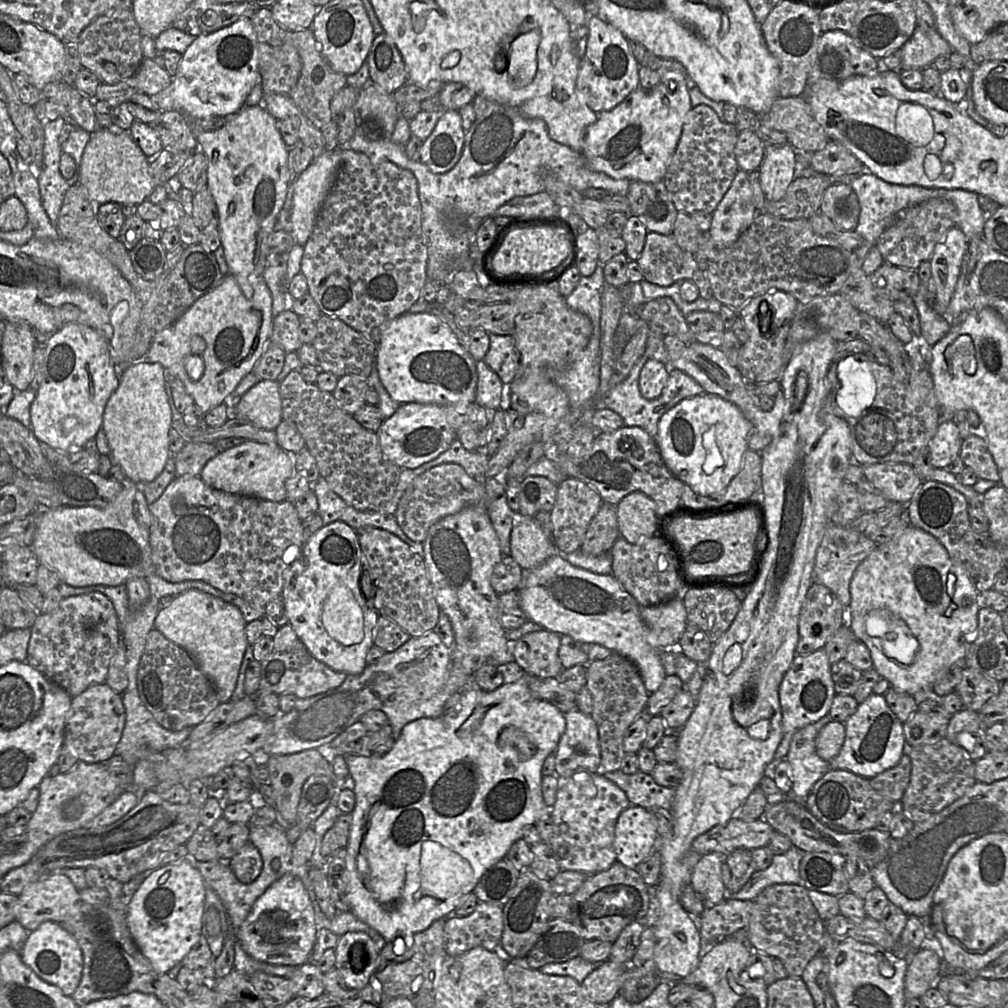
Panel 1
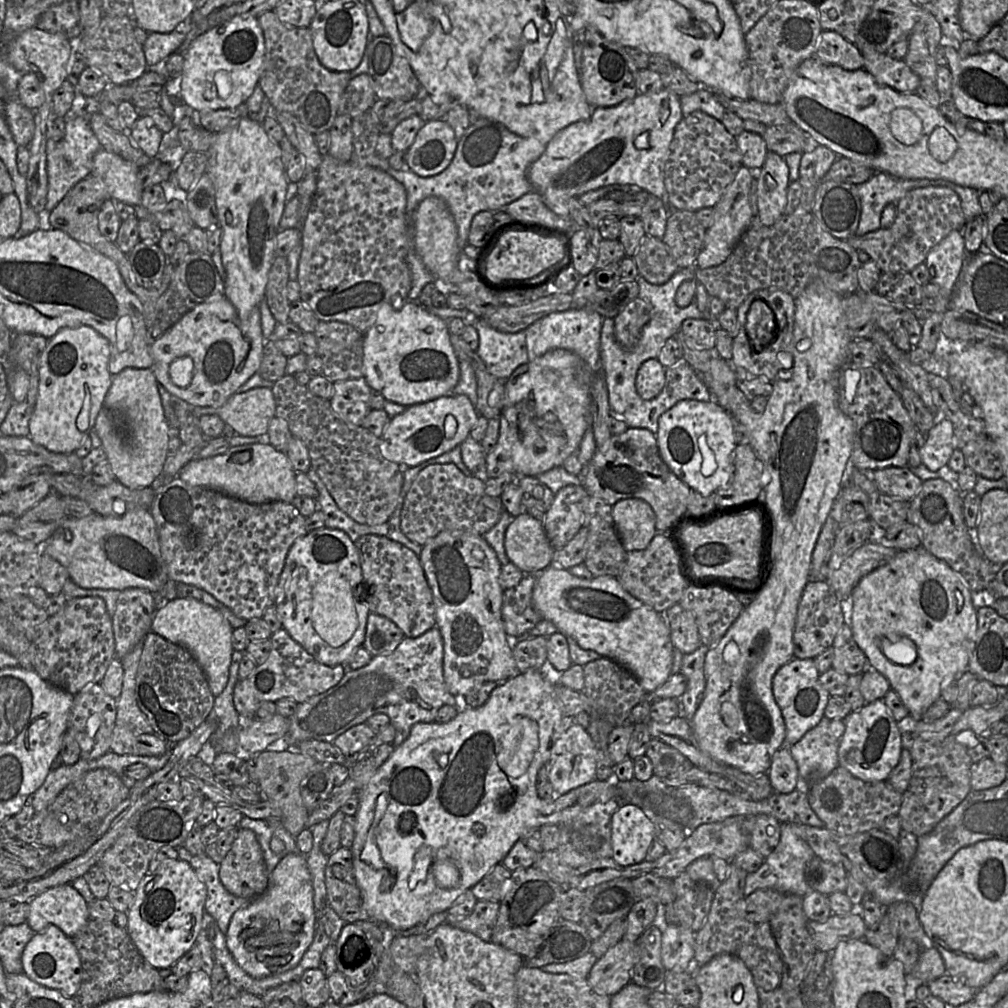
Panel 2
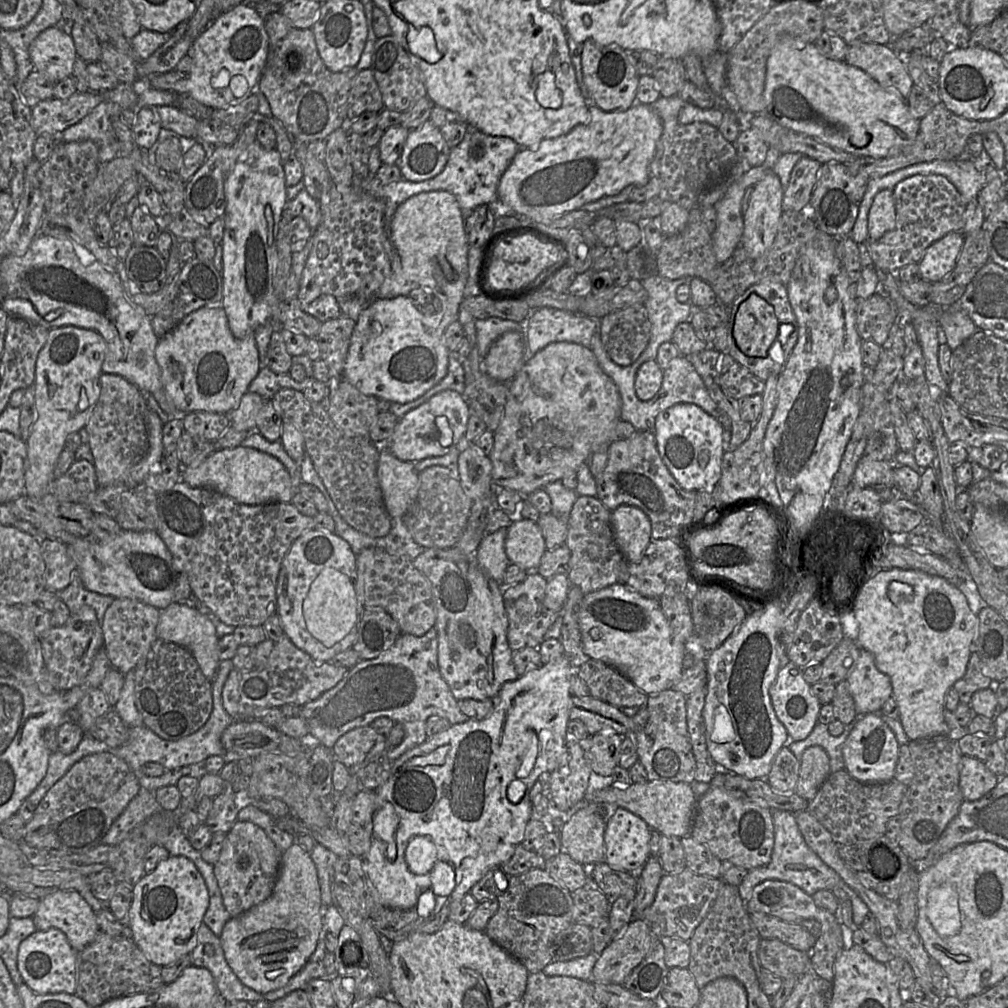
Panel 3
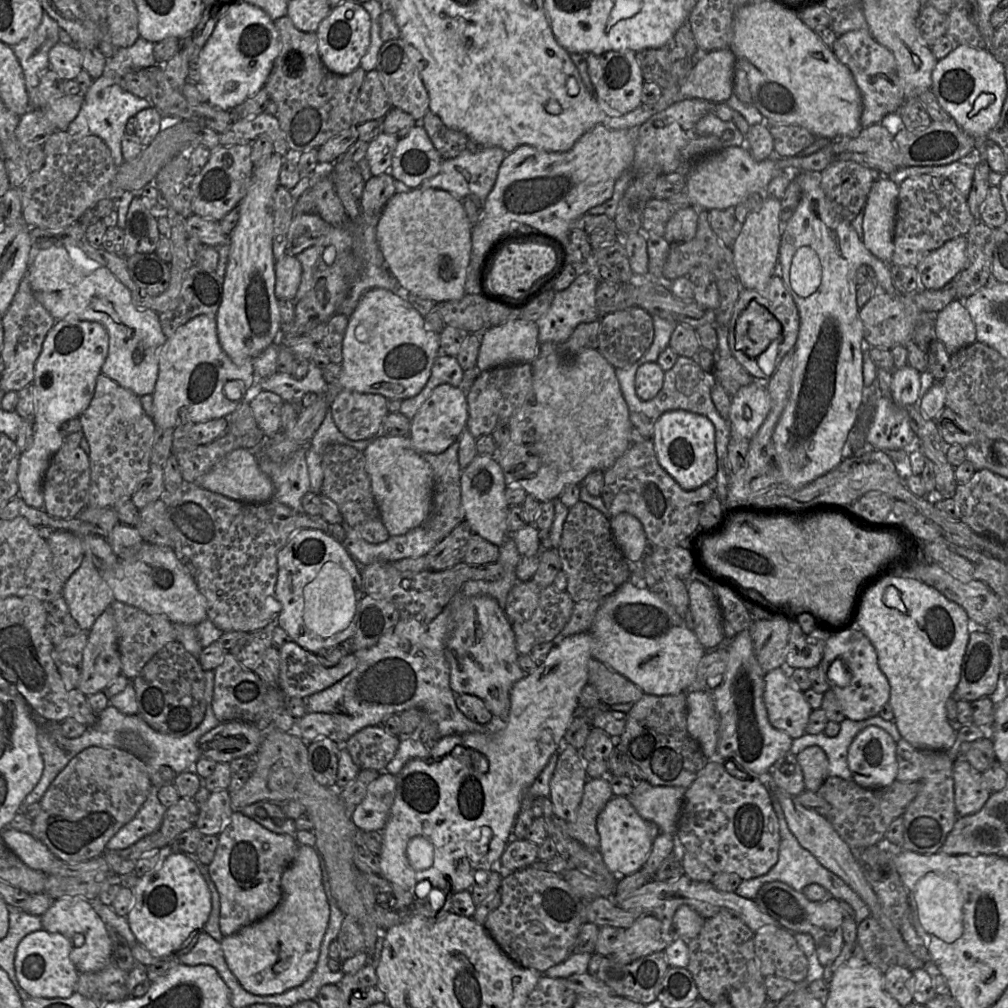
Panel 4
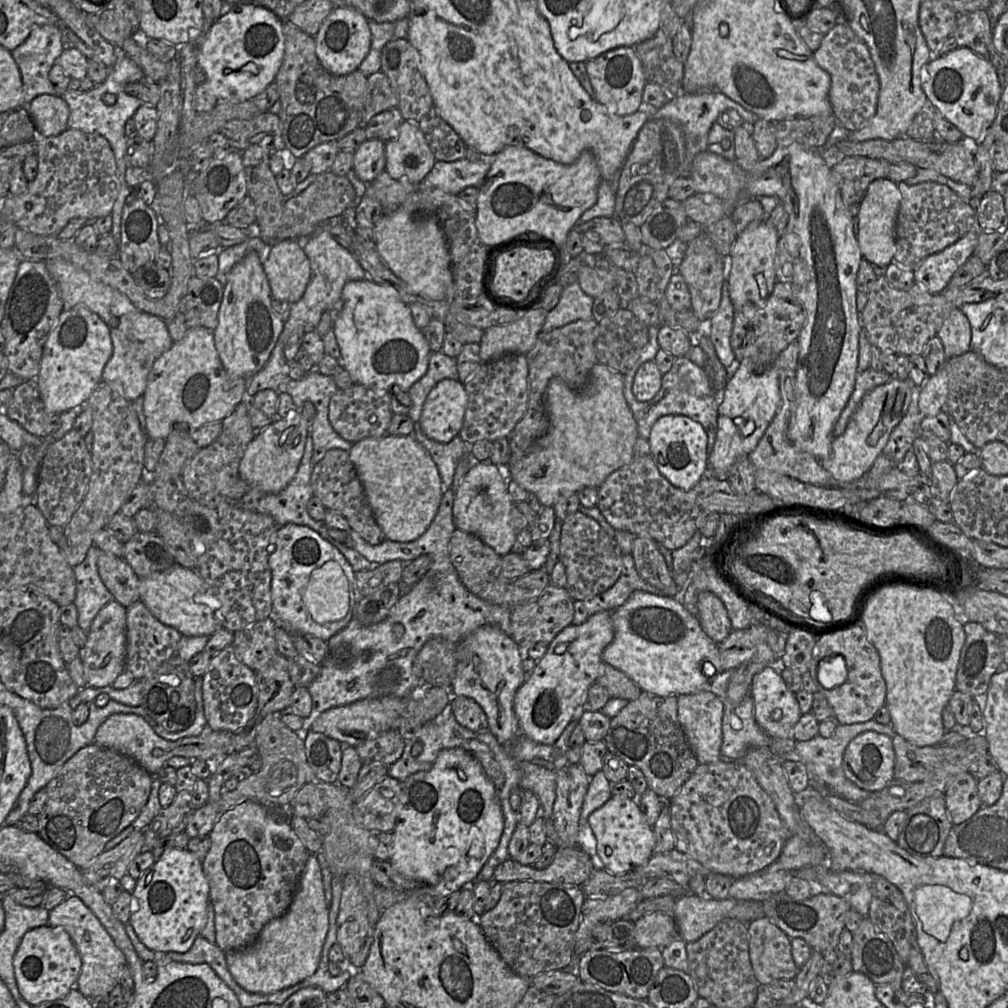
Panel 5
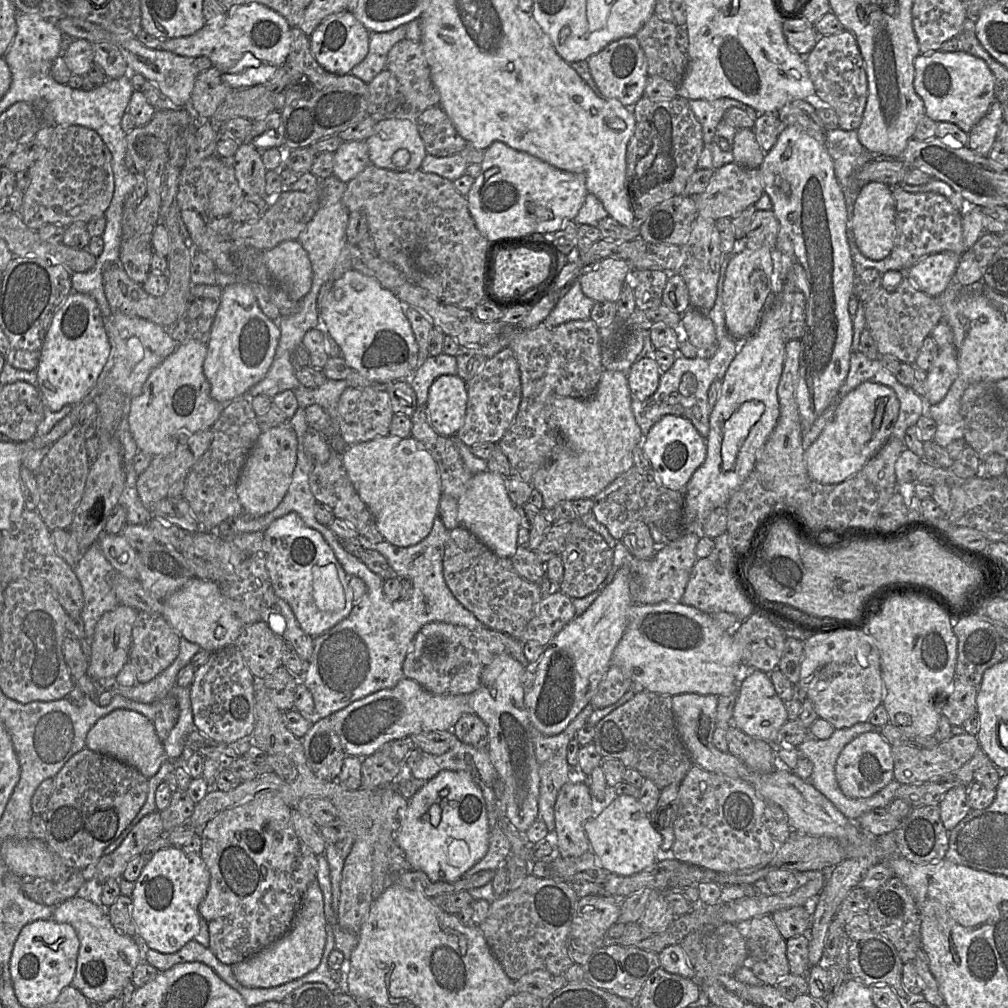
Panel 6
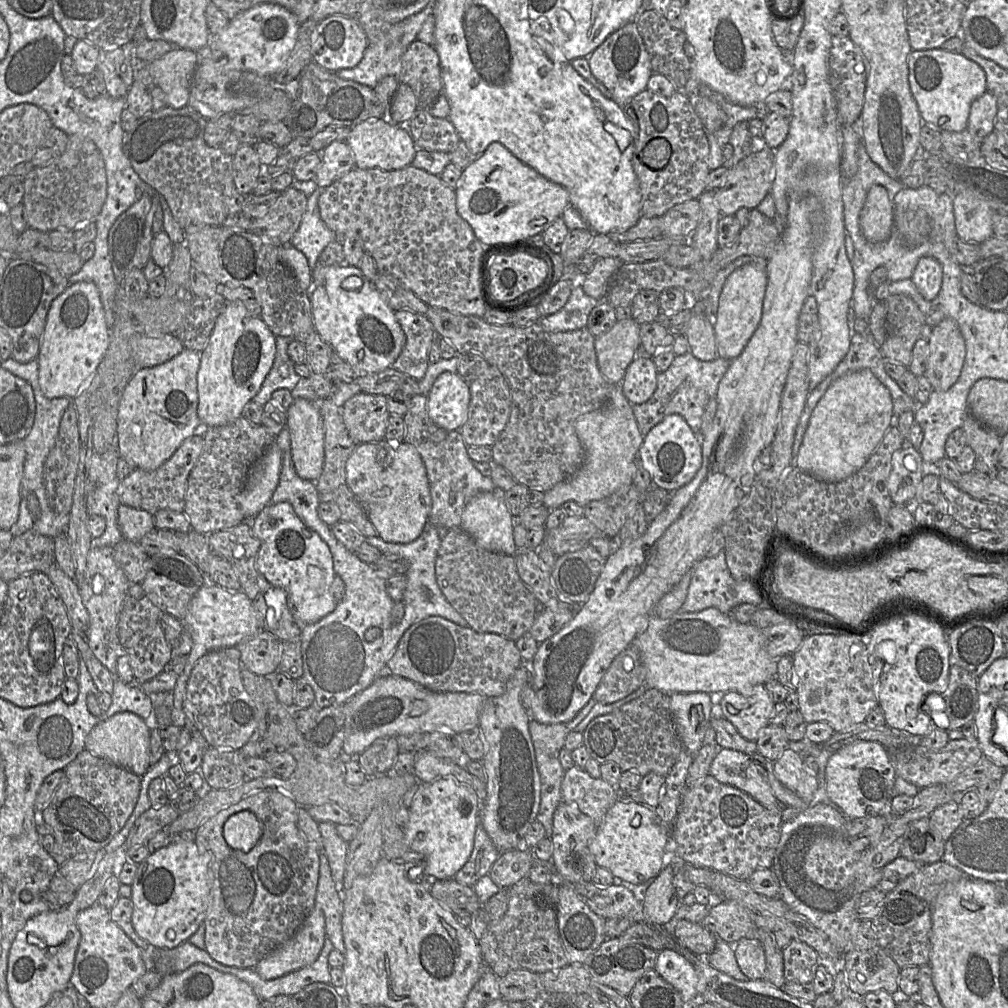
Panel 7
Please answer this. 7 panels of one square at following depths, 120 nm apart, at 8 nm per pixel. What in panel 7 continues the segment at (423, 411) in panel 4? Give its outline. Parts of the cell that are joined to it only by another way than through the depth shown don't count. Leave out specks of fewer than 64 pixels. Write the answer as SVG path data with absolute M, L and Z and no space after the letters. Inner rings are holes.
M443 372L427 395L428 415L448 431L459 430L467 420L470 388L458 373Z

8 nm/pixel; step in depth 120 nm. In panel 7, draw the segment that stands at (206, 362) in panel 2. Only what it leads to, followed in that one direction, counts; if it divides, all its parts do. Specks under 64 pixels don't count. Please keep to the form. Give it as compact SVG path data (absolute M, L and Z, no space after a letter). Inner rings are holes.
M184 348L162 364L138 368L128 381L118 408L117 447L120 458L135 469L155 470L187 437L194 433L204 435L207 426L201 423L197 414L200 359L200 352Z

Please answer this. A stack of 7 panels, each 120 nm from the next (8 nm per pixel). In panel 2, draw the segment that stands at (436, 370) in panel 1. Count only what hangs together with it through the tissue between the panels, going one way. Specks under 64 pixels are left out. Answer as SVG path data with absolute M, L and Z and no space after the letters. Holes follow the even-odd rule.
M418 299L405 301L400 309L383 304L376 322L364 333L363 377L369 387L406 407L453 395L460 371L447 321L418 304Z

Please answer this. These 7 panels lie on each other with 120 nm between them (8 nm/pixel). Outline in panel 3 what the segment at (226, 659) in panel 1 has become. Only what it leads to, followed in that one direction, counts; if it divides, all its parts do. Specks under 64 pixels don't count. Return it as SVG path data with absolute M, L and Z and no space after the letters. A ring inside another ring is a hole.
M173 602L160 612L159 622L156 627L157 637L173 642L190 651L204 676L211 682L216 677L221 662L217 648L220 638L216 634L213 623L199 612L194 605Z

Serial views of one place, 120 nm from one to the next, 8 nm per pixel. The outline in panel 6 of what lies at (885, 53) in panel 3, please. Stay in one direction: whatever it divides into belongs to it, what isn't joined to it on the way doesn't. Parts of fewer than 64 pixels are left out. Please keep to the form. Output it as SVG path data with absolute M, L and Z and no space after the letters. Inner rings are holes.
M844 29L836 34L819 36L805 60L815 88L815 102L836 111L839 128L857 130L867 101L868 83L864 60L853 34Z

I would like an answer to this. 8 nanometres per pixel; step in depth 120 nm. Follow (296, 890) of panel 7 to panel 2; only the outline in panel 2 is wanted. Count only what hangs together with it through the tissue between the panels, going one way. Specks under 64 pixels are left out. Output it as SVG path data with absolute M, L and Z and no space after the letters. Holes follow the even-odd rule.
M238 827L231 849L219 864L219 878L231 894L254 899L269 883L269 873L255 833Z

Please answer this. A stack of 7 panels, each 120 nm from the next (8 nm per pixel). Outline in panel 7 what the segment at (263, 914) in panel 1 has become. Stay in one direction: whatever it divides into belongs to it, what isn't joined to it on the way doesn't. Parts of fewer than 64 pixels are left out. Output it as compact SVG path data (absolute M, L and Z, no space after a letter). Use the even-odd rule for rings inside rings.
M314 906L295 935L264 957L254 968L265 980L273 980L306 967L318 958L326 938L325 917Z

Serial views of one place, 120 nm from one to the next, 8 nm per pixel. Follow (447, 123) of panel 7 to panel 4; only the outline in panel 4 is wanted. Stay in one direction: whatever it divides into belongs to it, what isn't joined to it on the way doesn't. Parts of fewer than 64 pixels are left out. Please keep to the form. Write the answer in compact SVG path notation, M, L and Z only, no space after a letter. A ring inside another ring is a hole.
M431 110L426 112L421 125L443 159L455 158L466 149L469 141L466 134L449 128Z

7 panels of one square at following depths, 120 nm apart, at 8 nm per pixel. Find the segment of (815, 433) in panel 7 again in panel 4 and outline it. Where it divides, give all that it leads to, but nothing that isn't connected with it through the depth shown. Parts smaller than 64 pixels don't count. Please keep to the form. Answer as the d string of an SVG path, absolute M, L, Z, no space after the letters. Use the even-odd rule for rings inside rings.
M906 364L892 372L891 395L894 403L906 408L917 404L921 397L921 373Z

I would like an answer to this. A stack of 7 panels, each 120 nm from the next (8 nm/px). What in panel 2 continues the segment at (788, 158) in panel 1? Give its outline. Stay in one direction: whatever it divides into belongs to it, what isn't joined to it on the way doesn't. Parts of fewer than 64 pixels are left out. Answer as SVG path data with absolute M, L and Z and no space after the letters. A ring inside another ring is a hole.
M768 151L762 168L756 173L756 197L757 214L760 222L765 226L771 226L784 215L787 203L787 191L789 186L789 168L783 157Z

